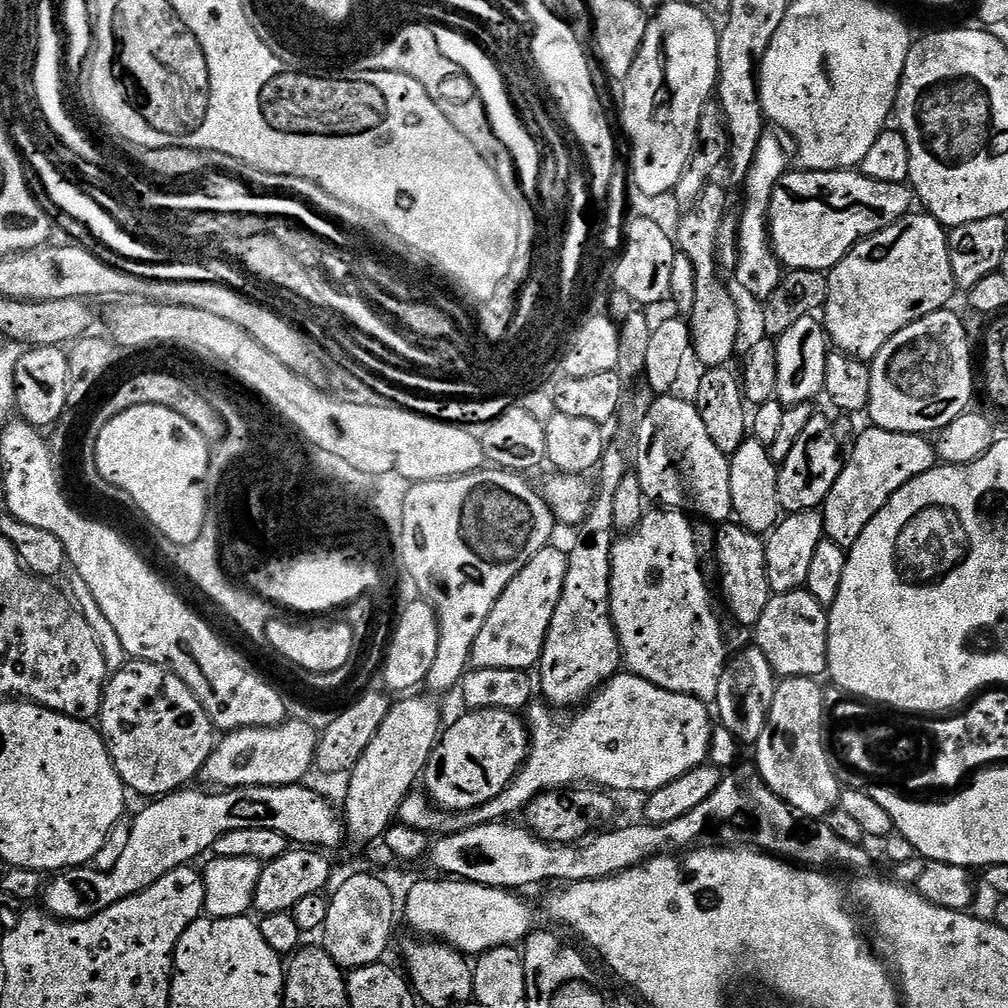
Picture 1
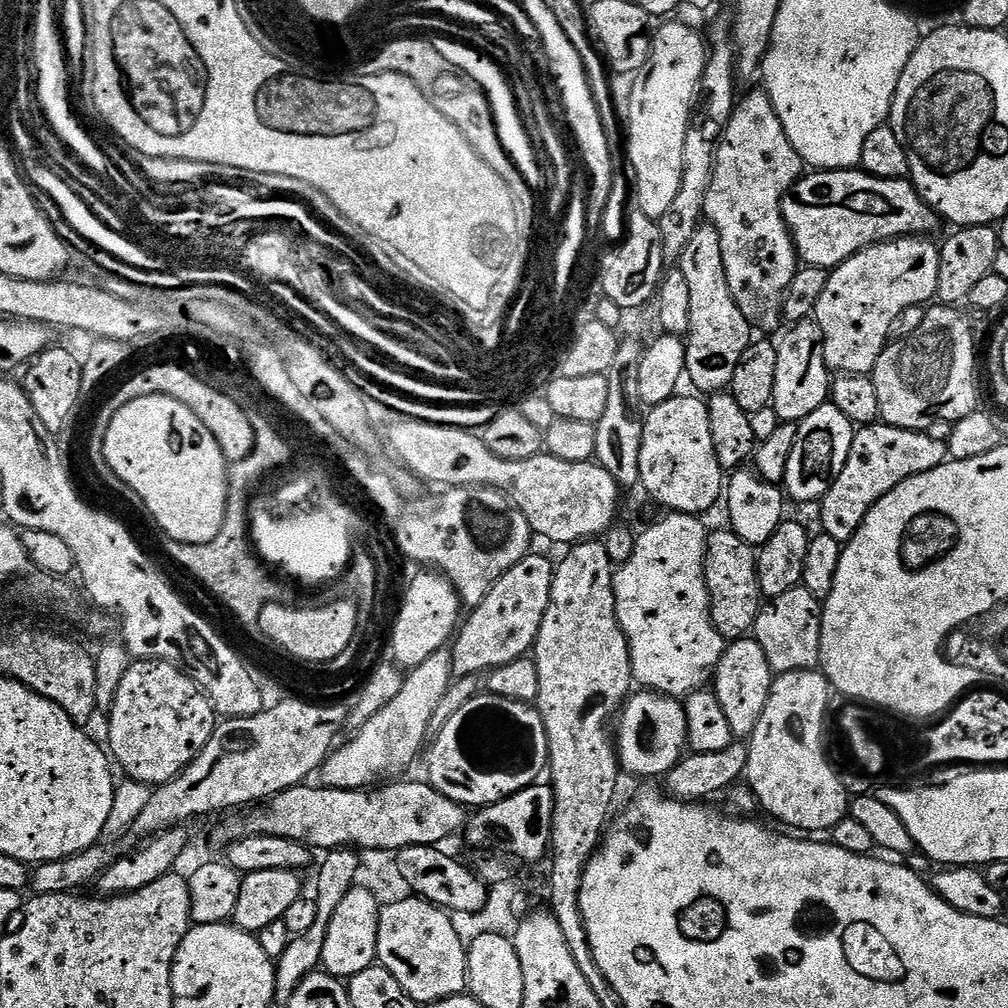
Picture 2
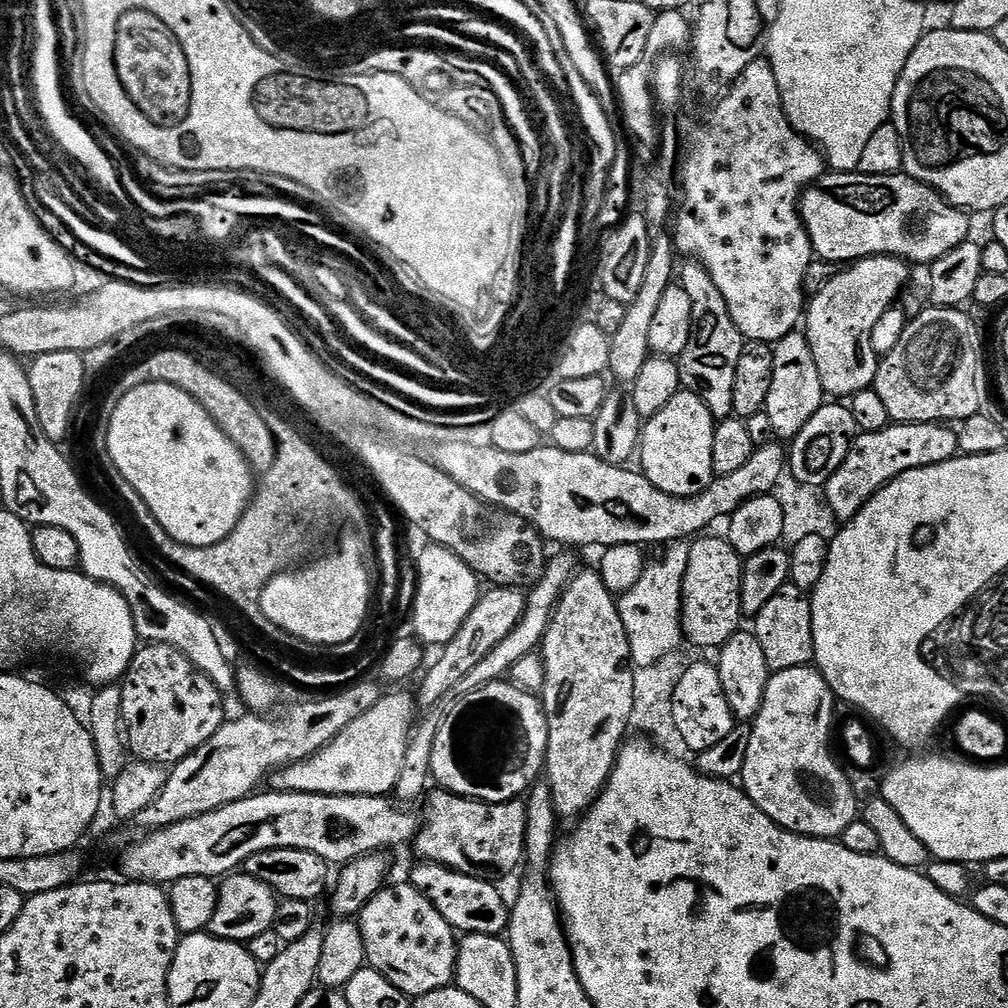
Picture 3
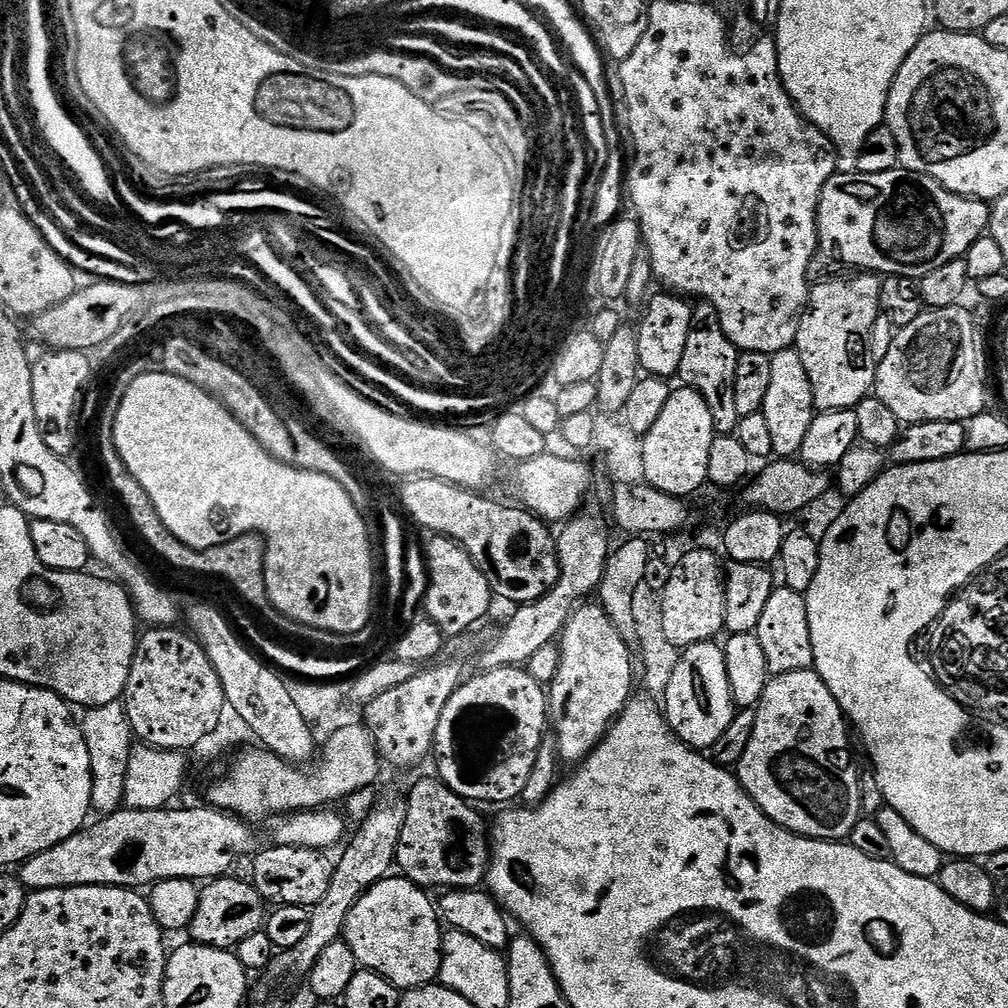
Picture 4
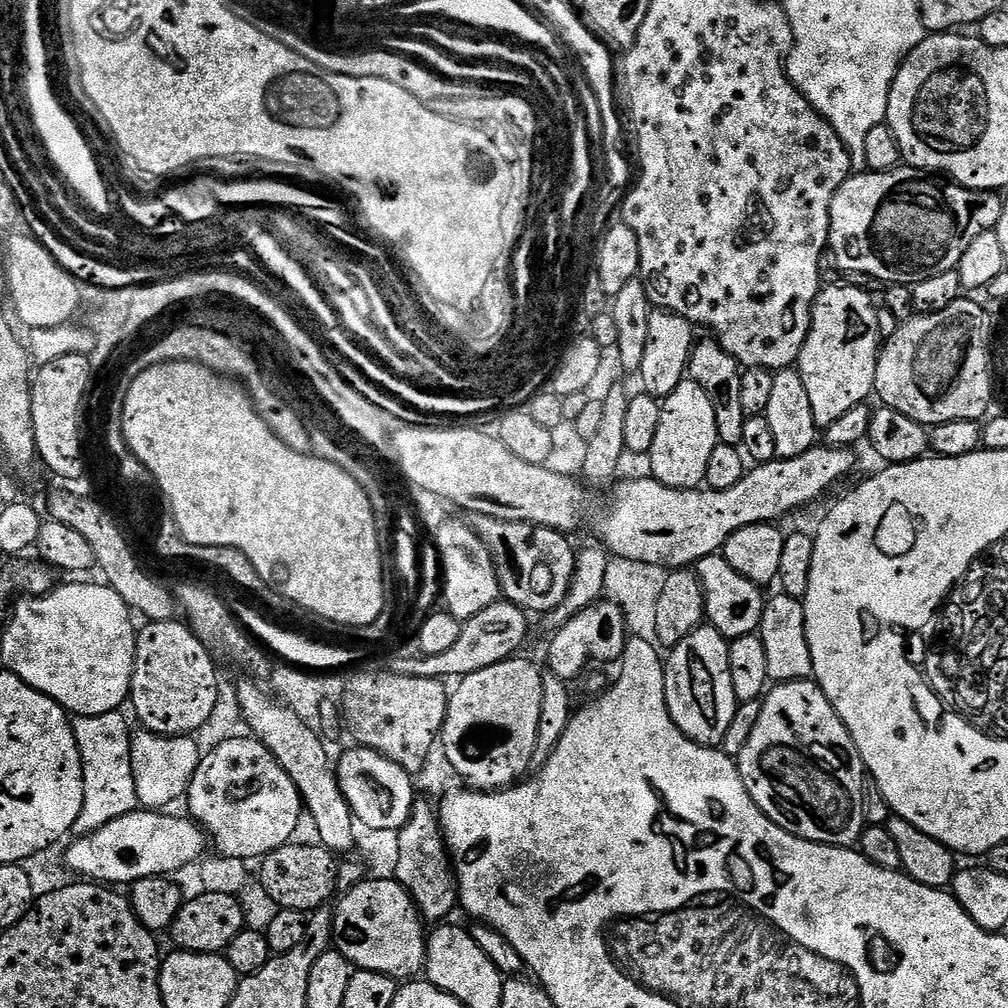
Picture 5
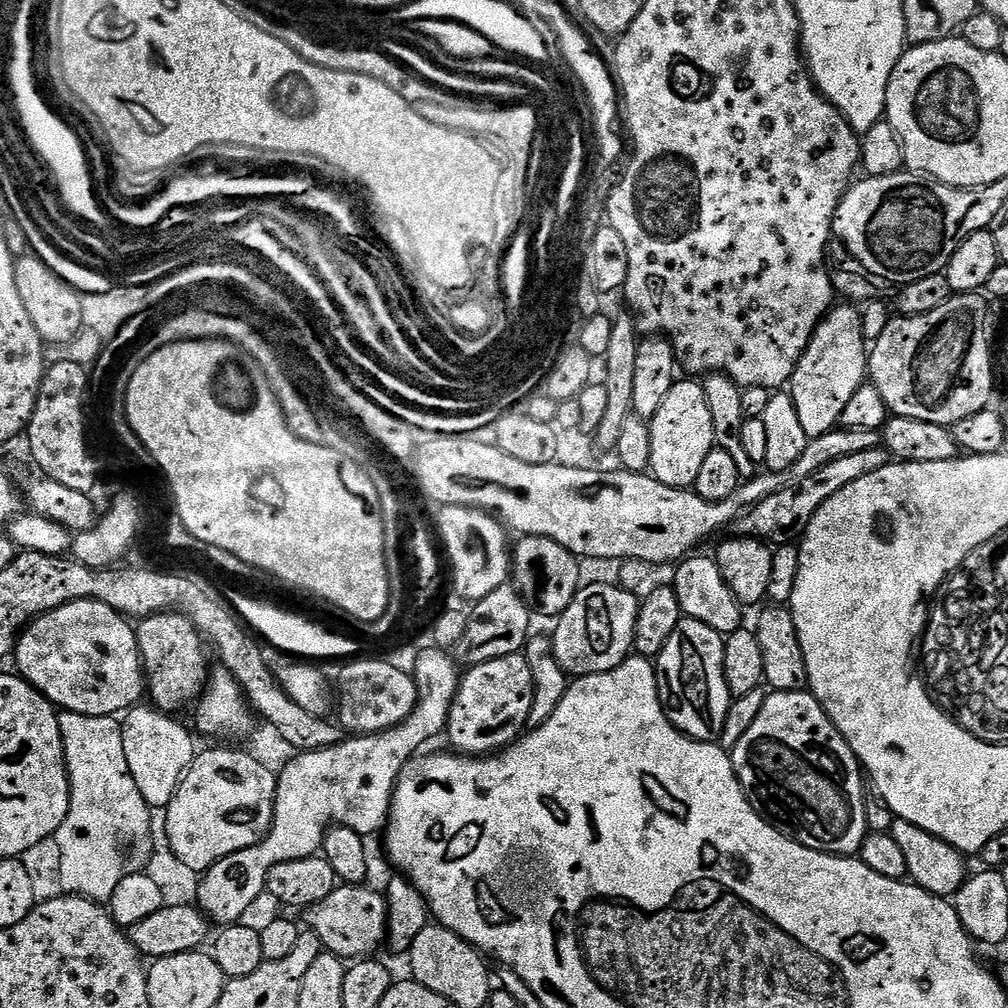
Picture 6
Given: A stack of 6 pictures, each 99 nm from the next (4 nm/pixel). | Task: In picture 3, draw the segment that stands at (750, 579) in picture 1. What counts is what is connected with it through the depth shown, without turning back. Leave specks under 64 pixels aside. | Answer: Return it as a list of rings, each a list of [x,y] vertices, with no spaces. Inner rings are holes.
[[[704,534],[688,544],[686,578],[682,582],[682,610],[680,625],[685,641],[696,648],[718,650],[734,634],[741,631],[740,620],[745,619],[742,610],[742,574],[744,560],[737,554],[723,535]]]

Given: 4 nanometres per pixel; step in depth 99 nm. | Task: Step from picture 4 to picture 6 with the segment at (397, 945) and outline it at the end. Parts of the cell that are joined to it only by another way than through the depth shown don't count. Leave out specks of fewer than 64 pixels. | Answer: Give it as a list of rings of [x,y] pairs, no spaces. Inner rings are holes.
[[[358,884],[338,886],[322,902],[307,909],[307,927],[316,933],[321,945],[332,955],[355,962],[371,957],[388,935],[388,901],[383,895]]]

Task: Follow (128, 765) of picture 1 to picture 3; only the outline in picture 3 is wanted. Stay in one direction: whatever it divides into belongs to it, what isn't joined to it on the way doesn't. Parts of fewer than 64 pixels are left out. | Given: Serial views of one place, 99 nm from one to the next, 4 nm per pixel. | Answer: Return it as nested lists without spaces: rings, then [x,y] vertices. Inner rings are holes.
[[[145,643],[143,646],[137,647],[136,656],[130,662],[128,673],[125,674],[122,681],[122,728],[126,733],[127,747],[134,753],[135,759],[145,760],[147,764],[159,764],[161,766],[177,764],[179,760],[189,756],[198,746],[202,746],[207,742],[226,723],[223,699],[225,700],[225,697],[222,695],[220,689],[214,686],[214,682],[210,678],[206,678],[206,674],[202,674],[196,669],[179,650],[170,647],[168,644]]]

